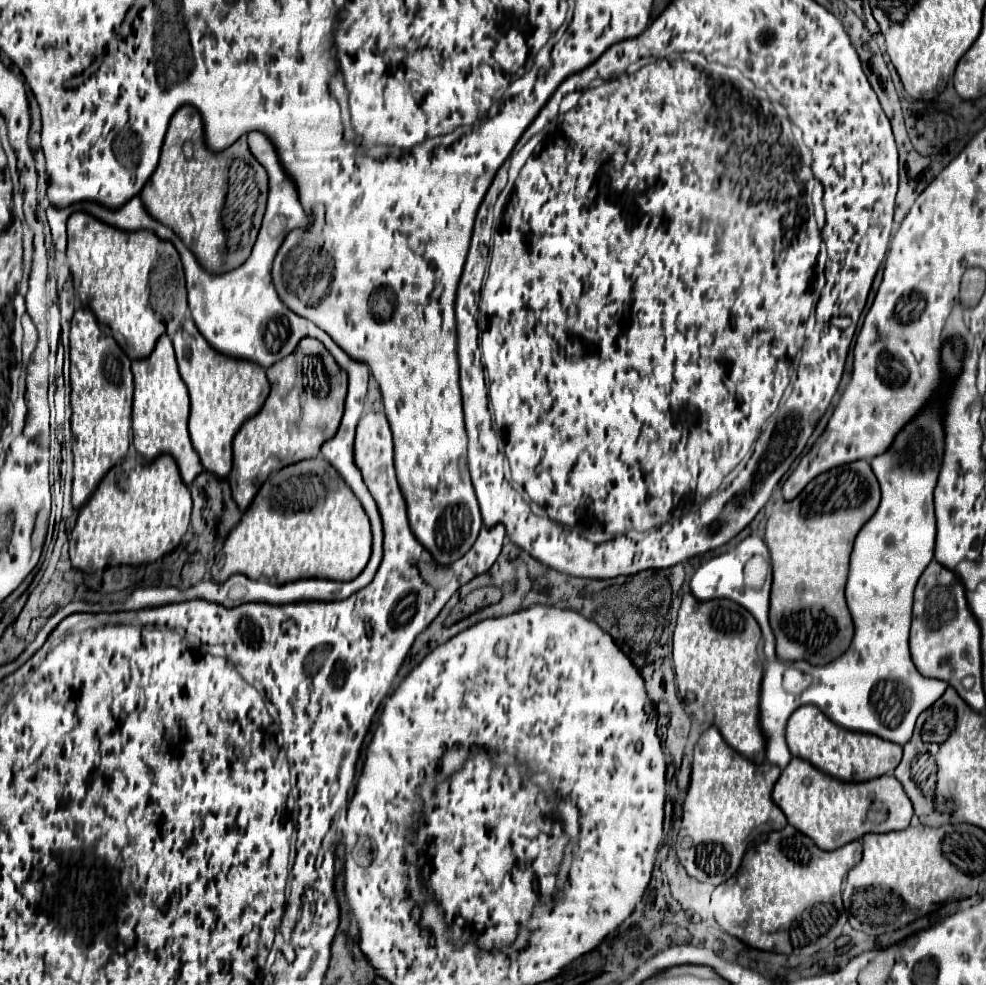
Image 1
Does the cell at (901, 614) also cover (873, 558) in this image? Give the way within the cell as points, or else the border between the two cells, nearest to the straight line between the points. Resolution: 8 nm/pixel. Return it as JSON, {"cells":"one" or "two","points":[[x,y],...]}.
{"cells":"one","points":[[884,588]]}

